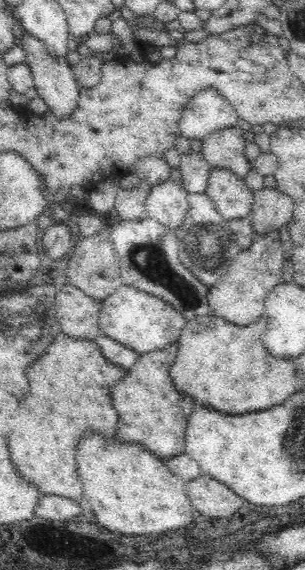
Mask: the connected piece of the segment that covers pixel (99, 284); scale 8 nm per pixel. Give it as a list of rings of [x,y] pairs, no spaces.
[[[106,221],[94,236],[81,237],[68,255],[69,265],[66,270],[68,282],[99,301],[112,294],[122,283],[113,242],[109,239],[109,230],[109,221]]]

